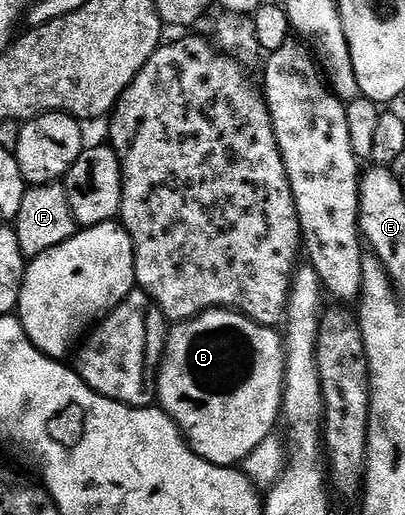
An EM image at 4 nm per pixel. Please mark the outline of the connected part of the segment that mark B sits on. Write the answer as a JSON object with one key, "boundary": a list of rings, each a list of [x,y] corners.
{"boundary":[[[216,308],[205,310],[201,314],[196,314],[194,318],[187,319],[186,322],[177,322],[170,327],[166,335],[166,345],[163,348],[163,360],[159,363],[159,377],[157,379],[157,402],[158,405],[169,415],[183,437],[187,439],[188,446],[197,456],[201,456],[207,462],[212,462],[218,466],[234,467],[242,463],[250,456],[259,444],[265,439],[272,437],[275,421],[280,421],[281,405],[283,402],[283,339],[278,329],[265,326],[247,315],[233,309]]]}

